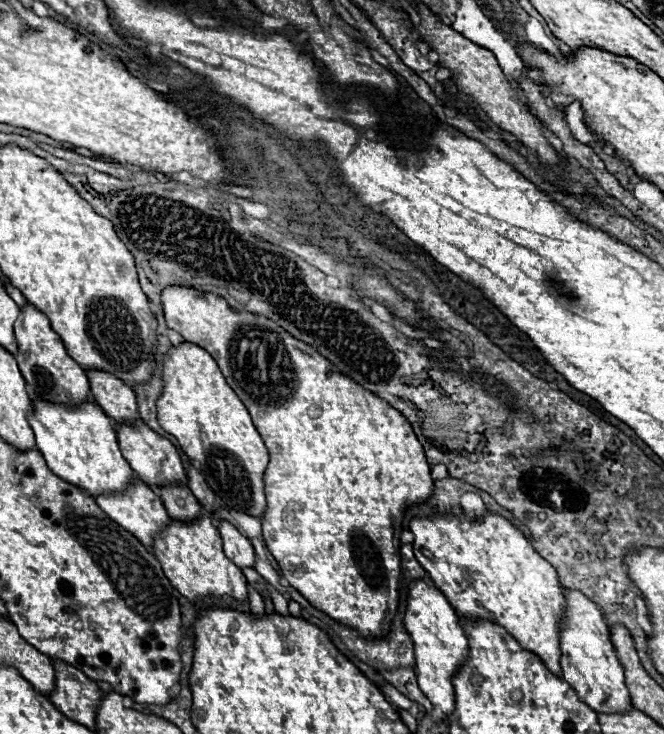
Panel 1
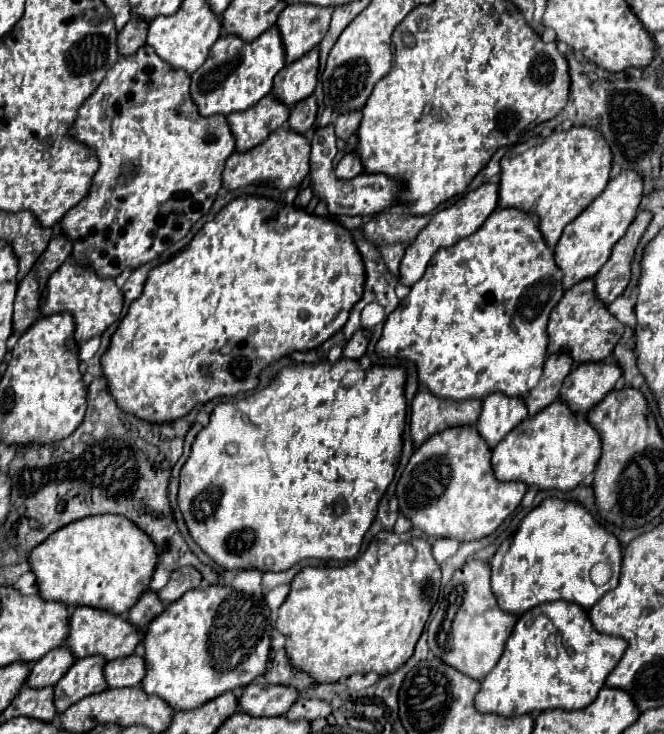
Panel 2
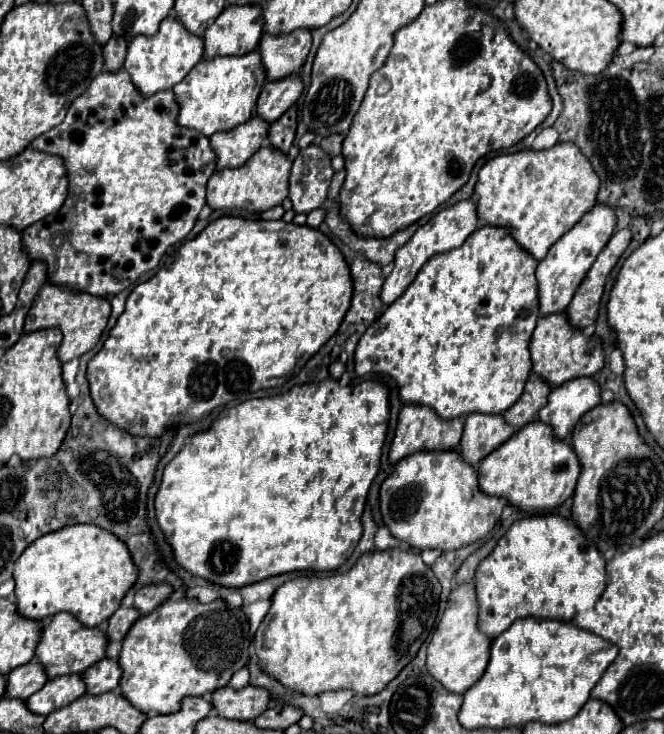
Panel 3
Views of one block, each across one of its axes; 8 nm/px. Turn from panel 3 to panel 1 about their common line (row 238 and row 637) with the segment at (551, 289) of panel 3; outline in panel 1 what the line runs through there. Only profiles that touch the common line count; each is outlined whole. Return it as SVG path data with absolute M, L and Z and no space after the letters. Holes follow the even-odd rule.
M564 588L566 610L560 626L560 666L562 678L576 690L576 694L596 712L626 712L632 708L628 688L624 684L624 670L612 650L608 624L602 620L598 606L578 590Z

